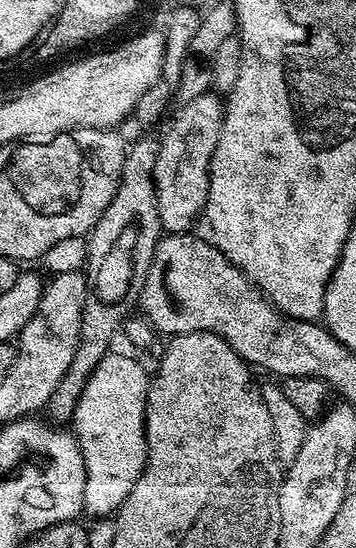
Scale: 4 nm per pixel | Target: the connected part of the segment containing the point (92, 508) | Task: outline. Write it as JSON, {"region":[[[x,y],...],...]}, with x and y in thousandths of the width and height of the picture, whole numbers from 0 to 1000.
{"region":[[[331,639],[301,644],[261,675],[219,730],[199,777],[239,836],[233,929],[264,947],[320,940],[382,885],[413,839],[410,748],[419,679]]]}

